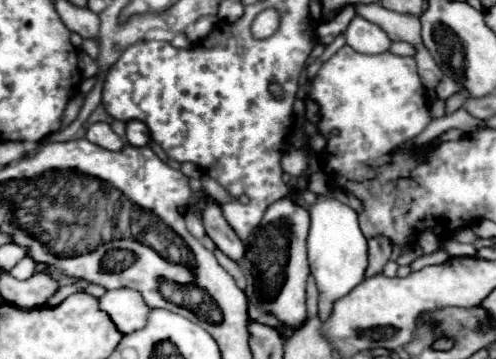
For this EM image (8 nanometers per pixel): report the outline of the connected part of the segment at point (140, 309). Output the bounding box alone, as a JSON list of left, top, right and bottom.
[101,289,151,333]

